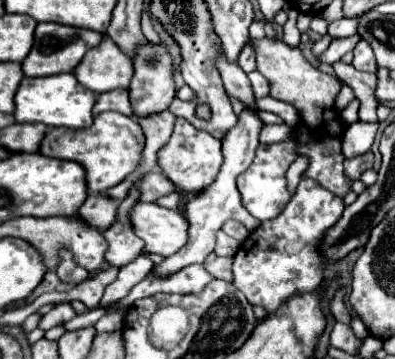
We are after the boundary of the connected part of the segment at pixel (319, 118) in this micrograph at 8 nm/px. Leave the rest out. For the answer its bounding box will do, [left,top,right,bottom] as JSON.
[248,38,352,198]

